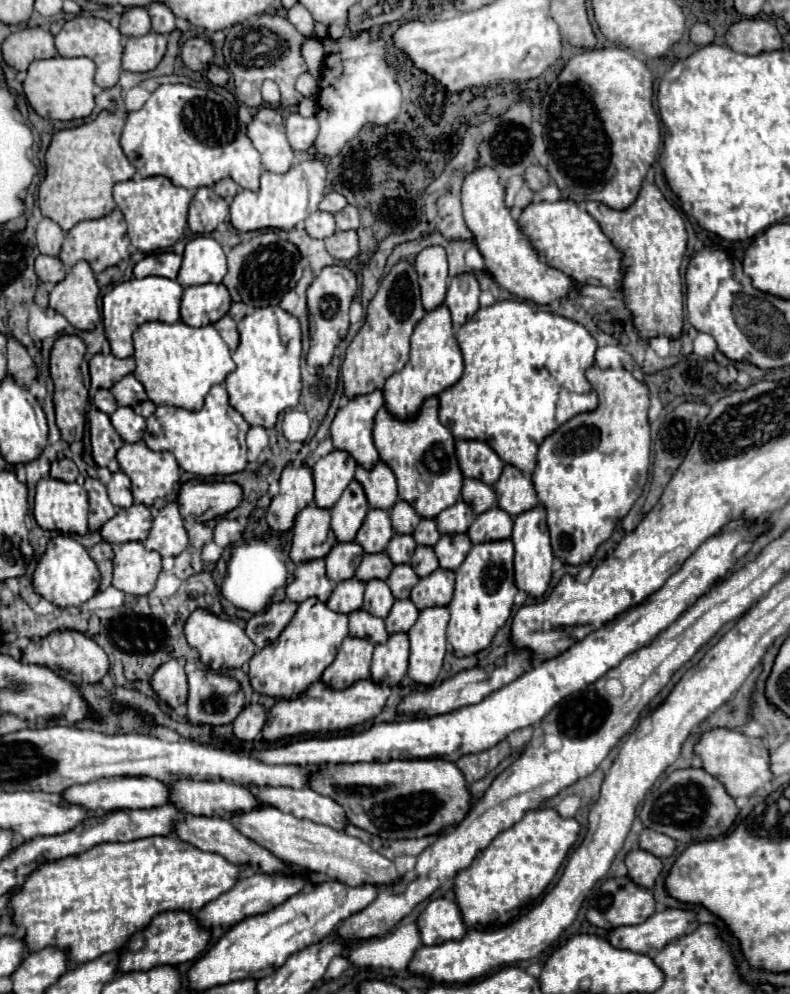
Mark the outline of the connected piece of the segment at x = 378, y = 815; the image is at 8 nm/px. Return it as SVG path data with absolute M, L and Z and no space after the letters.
M389 760L375 764L323 764L313 770L307 784L317 794L329 796L343 806L347 820L379 838L421 838L445 830L447 826L459 824L469 812L469 790L463 774L453 762L447 760Z

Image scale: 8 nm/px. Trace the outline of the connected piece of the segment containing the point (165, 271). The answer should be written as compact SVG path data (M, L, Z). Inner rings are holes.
M153 252L147 254L137 266L133 268L135 278L145 278L145 276L163 276L169 280L175 280L181 268L181 256L175 252Z

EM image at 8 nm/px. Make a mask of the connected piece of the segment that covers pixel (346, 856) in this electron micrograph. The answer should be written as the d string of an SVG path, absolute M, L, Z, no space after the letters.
M257 806L249 812L237 812L231 816L231 824L243 836L267 848L283 862L297 868L307 868L309 872L323 872L331 880L343 880L345 884L391 884L397 880L395 864L377 854L365 842L323 824L299 820L293 814L285 814L273 806Z

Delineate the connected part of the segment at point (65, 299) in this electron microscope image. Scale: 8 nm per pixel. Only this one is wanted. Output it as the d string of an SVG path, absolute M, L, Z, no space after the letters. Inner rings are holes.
M77 262L51 290L51 308L63 314L77 330L93 330L99 322L99 284L87 262Z

